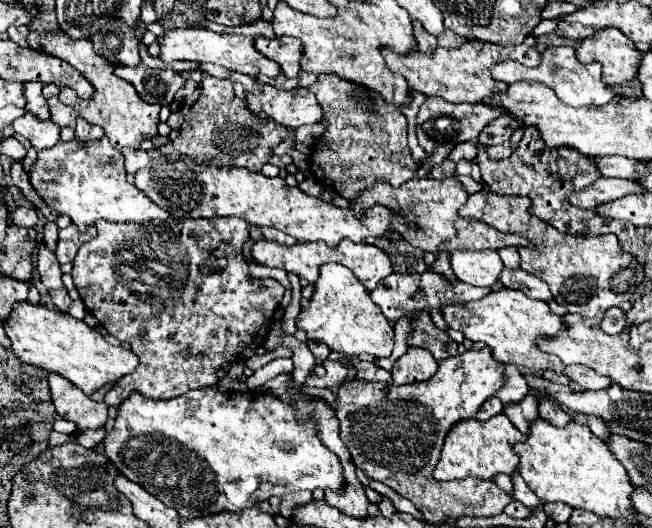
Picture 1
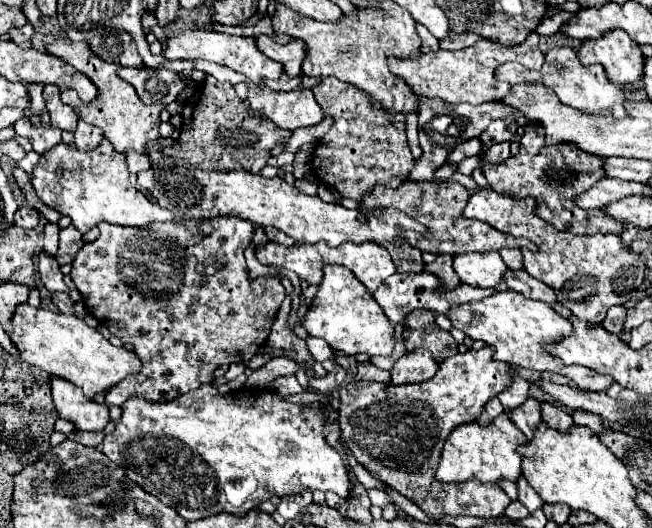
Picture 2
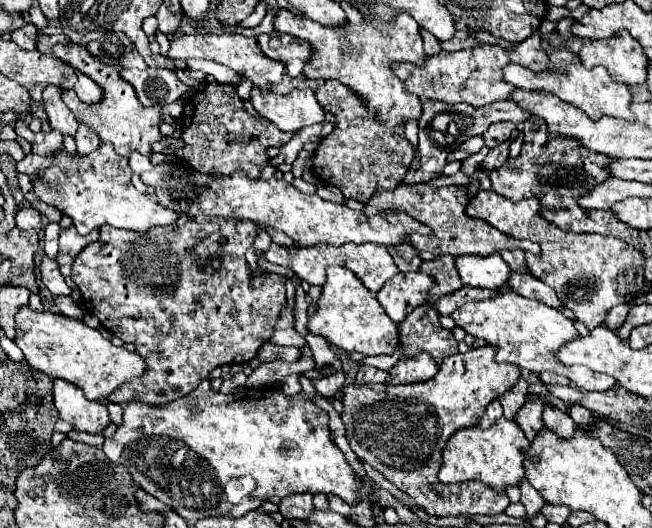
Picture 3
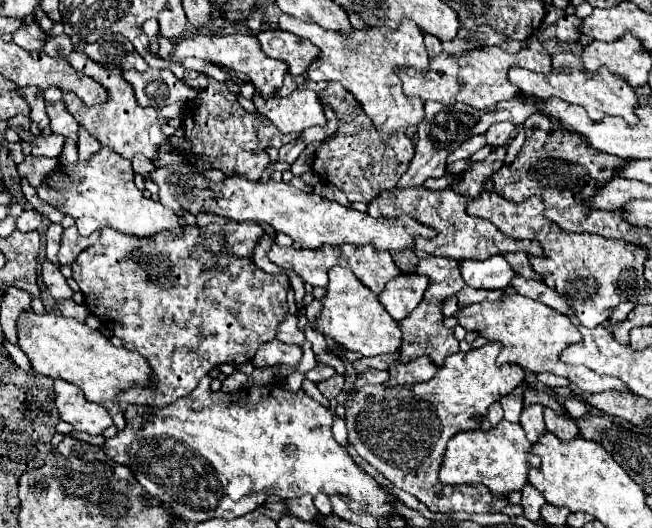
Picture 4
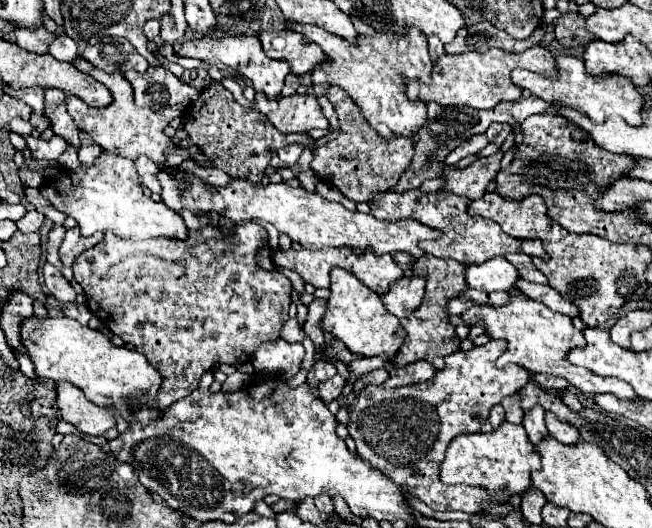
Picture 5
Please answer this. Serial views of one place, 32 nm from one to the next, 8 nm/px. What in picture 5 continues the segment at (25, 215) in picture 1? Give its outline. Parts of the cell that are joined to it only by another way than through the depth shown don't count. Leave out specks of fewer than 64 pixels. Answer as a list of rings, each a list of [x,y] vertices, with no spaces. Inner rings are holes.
[[[28,210],[26,216],[16,222],[16,226],[20,232],[38,232],[42,222],[44,222],[44,214],[40,214],[38,210]]]

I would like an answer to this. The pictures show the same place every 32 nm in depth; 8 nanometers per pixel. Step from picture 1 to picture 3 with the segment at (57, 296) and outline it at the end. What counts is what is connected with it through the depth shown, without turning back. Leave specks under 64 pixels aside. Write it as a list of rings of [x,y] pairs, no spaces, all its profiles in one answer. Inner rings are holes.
[[[66,296],[66,298],[54,298],[54,304],[58,306],[58,310],[64,316],[70,316],[70,318],[76,318],[76,320],[82,320],[84,314],[86,314],[86,310],[80,308],[70,296]]]

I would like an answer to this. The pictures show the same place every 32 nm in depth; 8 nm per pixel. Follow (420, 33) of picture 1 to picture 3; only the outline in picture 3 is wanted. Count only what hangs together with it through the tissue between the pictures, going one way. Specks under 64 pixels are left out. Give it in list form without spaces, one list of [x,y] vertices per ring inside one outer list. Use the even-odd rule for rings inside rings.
[[[422,30],[422,38],[424,38],[424,50],[428,52],[428,56],[434,56],[434,54],[440,54],[442,48],[440,48],[440,42],[426,30]]]

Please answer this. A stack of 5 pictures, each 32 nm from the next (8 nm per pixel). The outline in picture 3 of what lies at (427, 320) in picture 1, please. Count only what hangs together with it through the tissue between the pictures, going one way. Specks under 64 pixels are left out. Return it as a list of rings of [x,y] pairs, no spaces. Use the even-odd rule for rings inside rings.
[[[422,304],[398,324],[404,358],[412,358],[420,352],[428,352],[434,358],[434,362],[440,366],[444,358],[458,352],[452,330],[442,328],[438,318],[440,312],[434,306]]]

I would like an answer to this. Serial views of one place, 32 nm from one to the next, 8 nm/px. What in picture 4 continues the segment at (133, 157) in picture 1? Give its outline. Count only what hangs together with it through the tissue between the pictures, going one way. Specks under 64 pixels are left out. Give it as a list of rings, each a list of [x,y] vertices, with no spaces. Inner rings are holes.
[[[136,154],[136,156],[134,156],[132,166],[134,166],[134,172],[140,174],[140,176],[146,176],[148,172],[154,172],[154,170],[156,170],[156,166],[152,164],[152,160],[148,160],[148,158],[142,156],[142,154]]]

